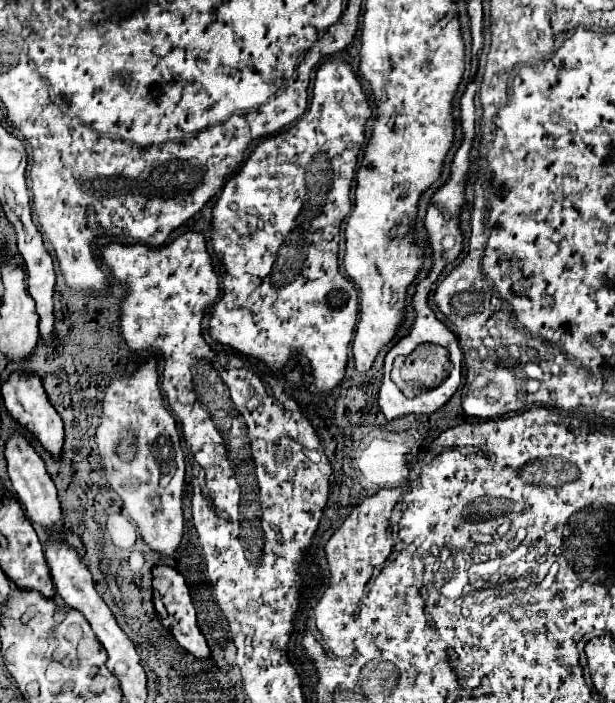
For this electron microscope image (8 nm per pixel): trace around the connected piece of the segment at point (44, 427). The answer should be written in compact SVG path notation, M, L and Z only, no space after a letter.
M13 372L1 386L1 396L5 402L7 412L27 430L31 430L37 440L43 444L45 450L49 450L55 458L59 458L61 448L63 448L63 420L53 408L53 404L47 398L47 392L43 388L41 378L37 374L27 374L27 372Z

